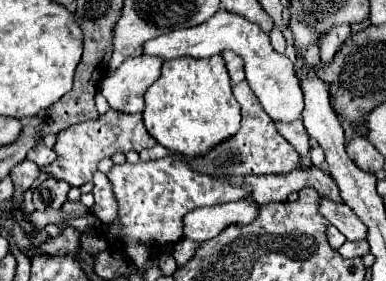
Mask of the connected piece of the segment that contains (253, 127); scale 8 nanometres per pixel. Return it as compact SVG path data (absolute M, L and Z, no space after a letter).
M242 80L240 84L234 86L234 96L236 96L238 104L242 106L240 132L236 136L232 136L230 140L212 148L206 156L186 158L186 162L202 174L222 176L228 180L242 180L248 174L256 174L256 176L260 176L260 174L288 174L290 170L298 168L298 152L294 152L294 148L278 134L274 122L270 120L270 116L266 116L266 112L262 110L258 98L254 96L254 92L246 80Z

